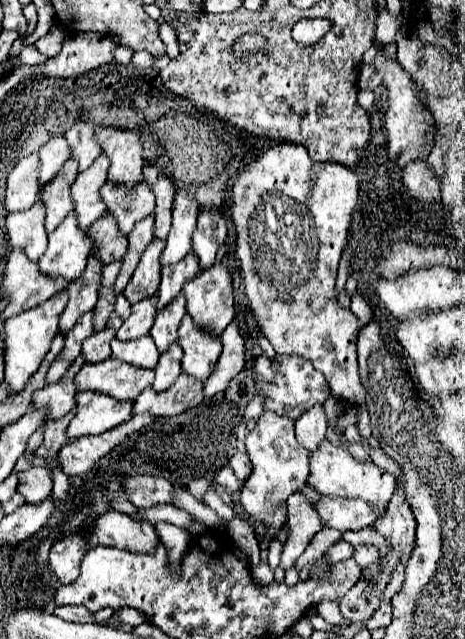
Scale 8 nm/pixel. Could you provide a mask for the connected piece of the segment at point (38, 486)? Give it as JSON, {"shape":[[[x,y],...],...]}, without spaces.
{"shape":[[[32,467],[28,471],[18,473],[18,493],[26,499],[26,503],[40,503],[52,493],[52,479],[46,467]]]}

